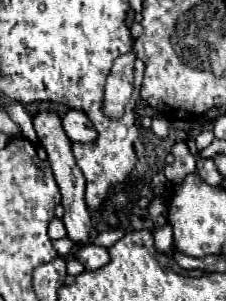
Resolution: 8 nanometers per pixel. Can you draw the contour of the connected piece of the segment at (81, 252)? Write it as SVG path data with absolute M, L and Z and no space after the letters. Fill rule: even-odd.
M83 244L79 250L77 250L77 260L85 266L85 270L97 270L101 266L105 266L109 262L109 252L107 248L103 246L97 246L97 244Z

